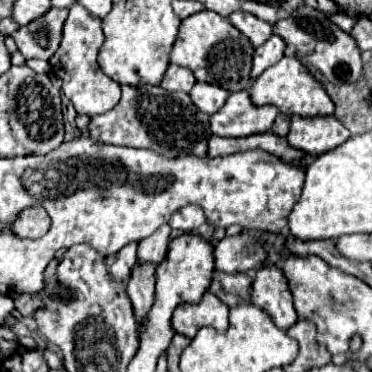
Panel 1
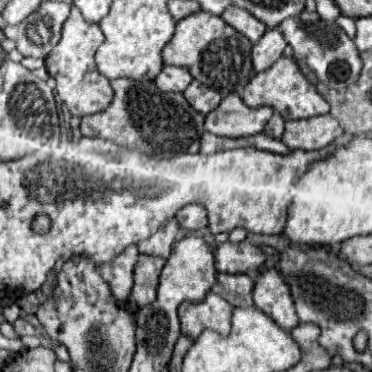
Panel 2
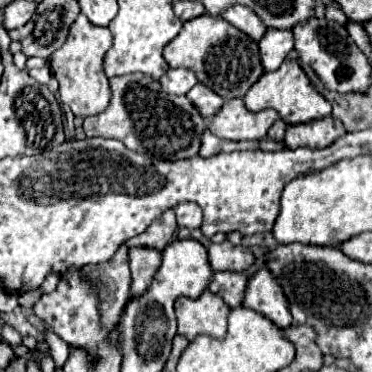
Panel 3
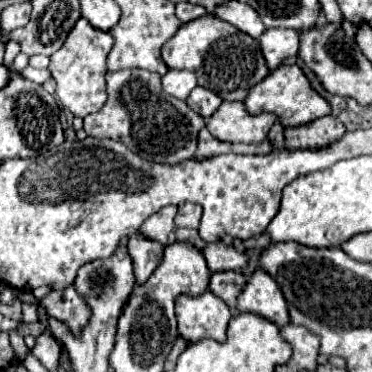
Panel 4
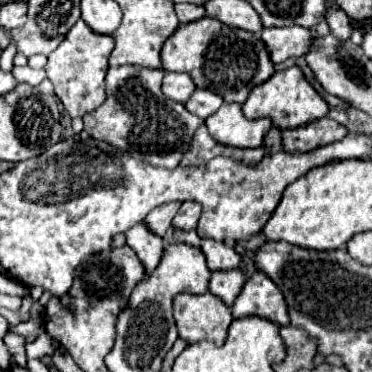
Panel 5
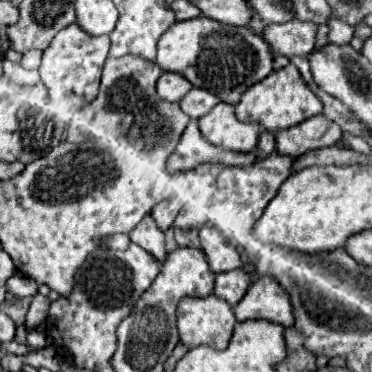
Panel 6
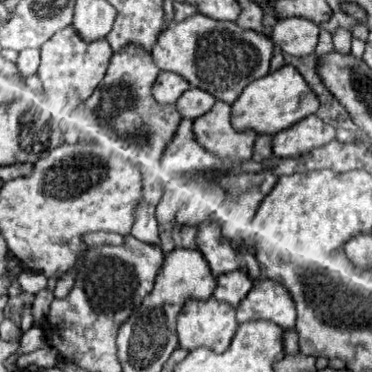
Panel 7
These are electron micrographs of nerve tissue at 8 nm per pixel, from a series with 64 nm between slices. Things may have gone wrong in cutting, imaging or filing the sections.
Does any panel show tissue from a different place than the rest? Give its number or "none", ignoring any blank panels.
none

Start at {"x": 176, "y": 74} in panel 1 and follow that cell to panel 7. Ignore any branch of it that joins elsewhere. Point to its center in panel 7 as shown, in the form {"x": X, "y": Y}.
{"x": 169, "y": 87}

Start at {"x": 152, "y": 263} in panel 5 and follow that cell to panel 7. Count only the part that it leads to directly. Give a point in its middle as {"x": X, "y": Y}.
{"x": 122, "y": 117}

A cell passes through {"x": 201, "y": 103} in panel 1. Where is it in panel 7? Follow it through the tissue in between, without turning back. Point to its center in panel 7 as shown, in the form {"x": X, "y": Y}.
{"x": 195, "y": 103}

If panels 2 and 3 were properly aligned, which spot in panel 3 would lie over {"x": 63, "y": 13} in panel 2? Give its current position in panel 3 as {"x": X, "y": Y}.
{"x": 67, "y": 14}

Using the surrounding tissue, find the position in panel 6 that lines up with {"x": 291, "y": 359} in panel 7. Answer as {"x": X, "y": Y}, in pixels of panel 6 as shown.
{"x": 290, "y": 358}

